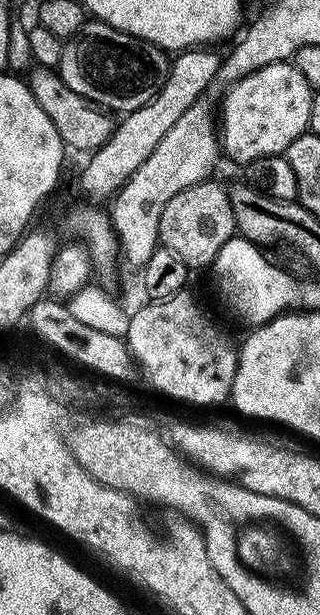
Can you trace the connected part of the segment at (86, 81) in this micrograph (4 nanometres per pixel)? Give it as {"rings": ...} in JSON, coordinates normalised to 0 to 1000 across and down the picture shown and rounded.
{"rings":[[[275,34],[247,55],[200,68],[178,114],[228,151],[338,182],[425,180],[469,164],[469,158],[453,158],[453,73],[450,63],[353,47],[334,37]]]}

